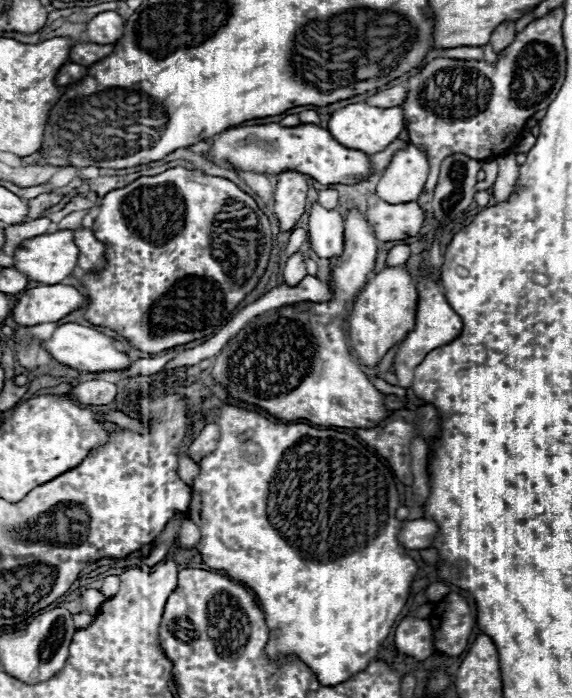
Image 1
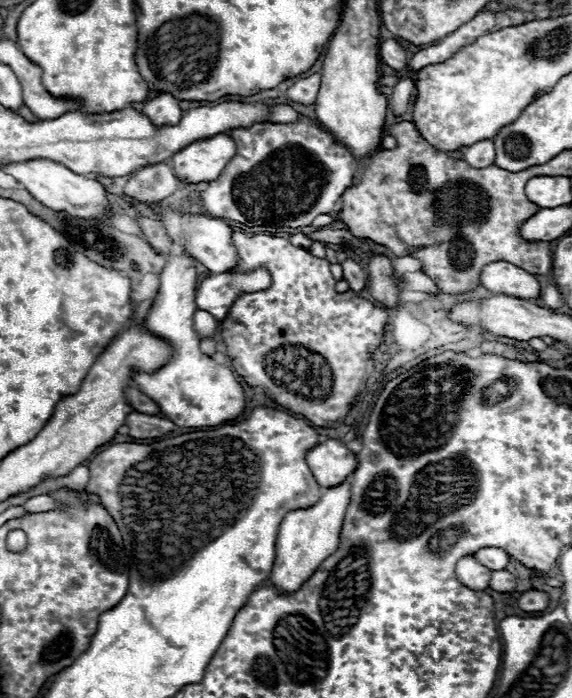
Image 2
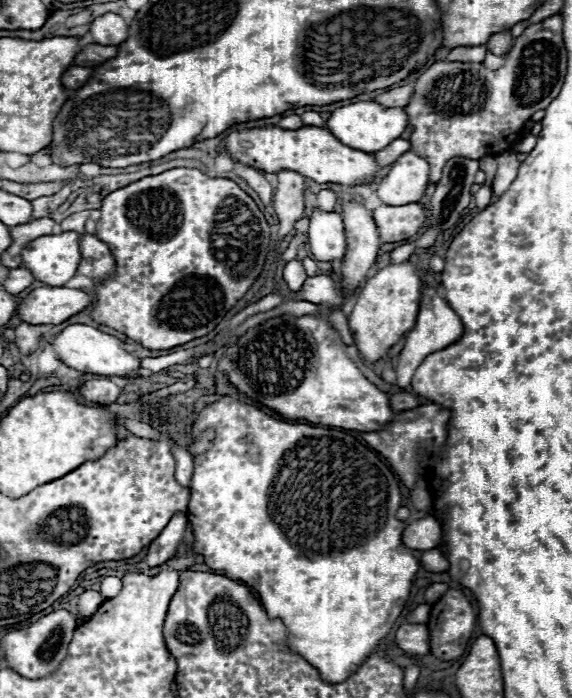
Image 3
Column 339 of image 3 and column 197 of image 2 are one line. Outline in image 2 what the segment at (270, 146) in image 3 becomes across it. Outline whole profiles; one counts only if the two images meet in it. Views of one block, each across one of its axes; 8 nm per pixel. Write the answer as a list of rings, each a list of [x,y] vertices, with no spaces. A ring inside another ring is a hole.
[[[228,134],[202,138],[178,150],[170,162],[176,176],[186,184],[210,182],[226,168],[236,154],[236,144]]]

